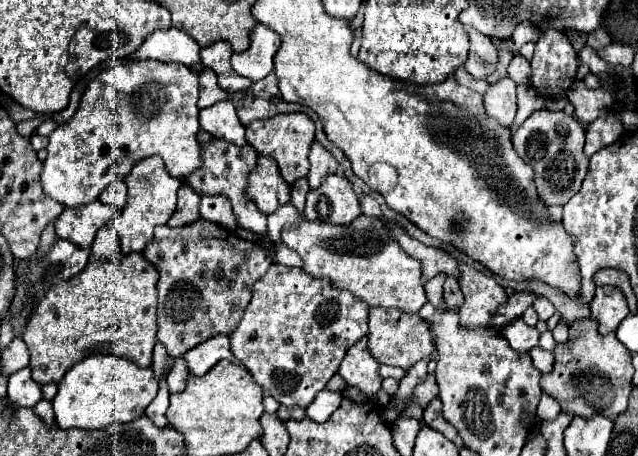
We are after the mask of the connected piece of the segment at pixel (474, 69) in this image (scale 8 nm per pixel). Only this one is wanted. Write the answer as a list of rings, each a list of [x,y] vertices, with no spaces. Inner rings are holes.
[[[469,30],[469,40],[471,40],[471,50],[469,50],[469,56],[465,60],[465,70],[473,78],[485,80],[495,70],[497,48],[489,36],[485,36],[477,30]]]

